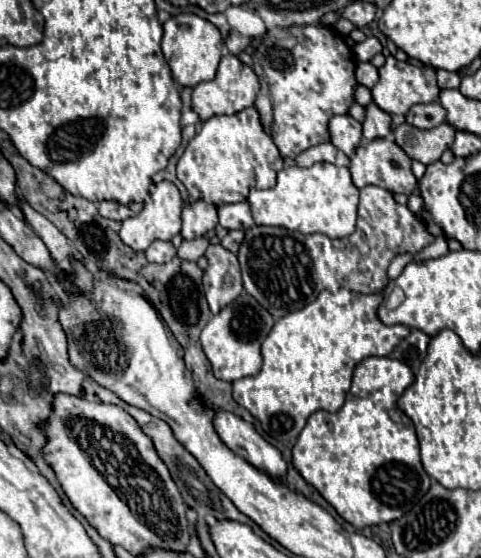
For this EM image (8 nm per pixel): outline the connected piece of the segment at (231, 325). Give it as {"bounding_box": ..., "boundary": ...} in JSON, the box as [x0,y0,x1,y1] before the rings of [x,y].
{"bounding_box":[201,292,273,382],"boundary":[[[243,292],[235,302],[231,302],[227,308],[223,308],[217,316],[209,320],[209,324],[201,332],[201,346],[205,356],[211,362],[213,374],[219,380],[233,382],[245,376],[255,376],[261,368],[261,340],[265,338],[265,324],[267,334],[273,328],[271,314],[247,292]]]}

